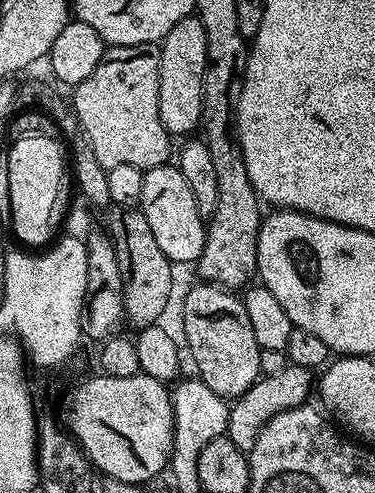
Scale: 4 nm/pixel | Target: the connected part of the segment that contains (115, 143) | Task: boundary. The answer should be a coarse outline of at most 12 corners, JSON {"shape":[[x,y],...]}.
{"shape":[[108,48],[73,117],[105,170],[168,164],[159,49]]}

